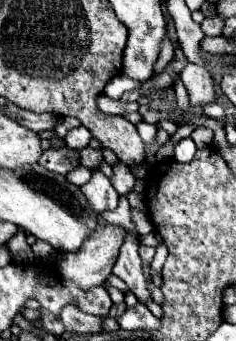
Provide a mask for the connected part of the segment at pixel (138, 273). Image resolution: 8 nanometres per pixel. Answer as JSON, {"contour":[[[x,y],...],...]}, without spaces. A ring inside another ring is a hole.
{"contour":[[[125,234],[121,254],[113,266],[113,274],[119,276],[129,286],[129,290],[137,296],[139,302],[147,304],[153,300],[153,296],[149,292],[149,284],[143,274],[143,266],[141,266],[141,258],[139,258],[137,248],[139,248],[137,238],[131,234]]]}

